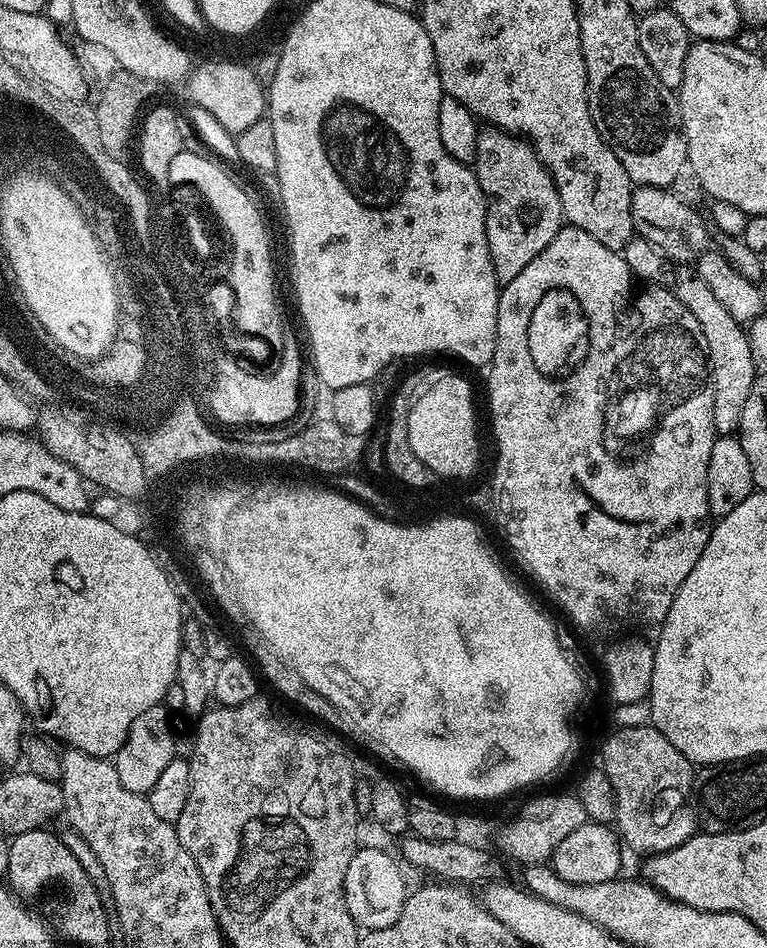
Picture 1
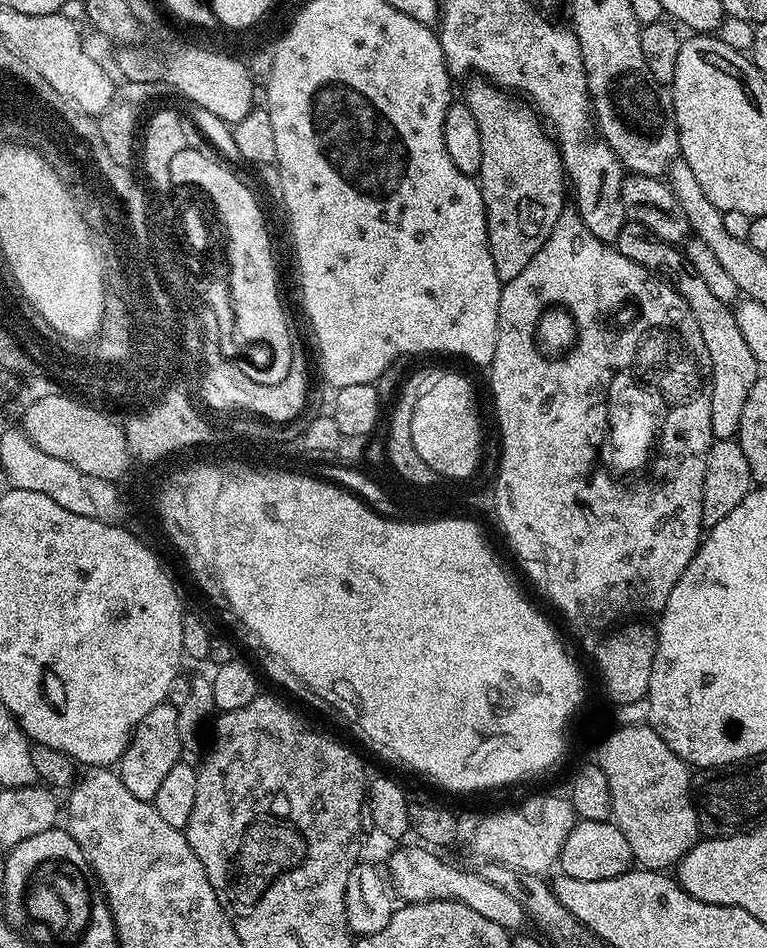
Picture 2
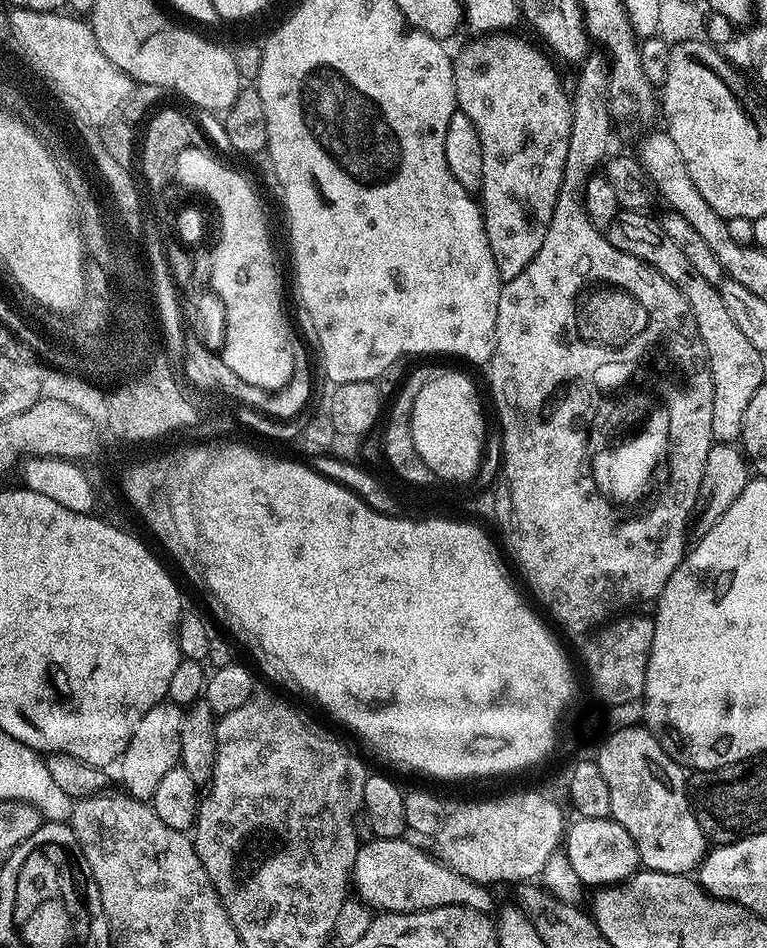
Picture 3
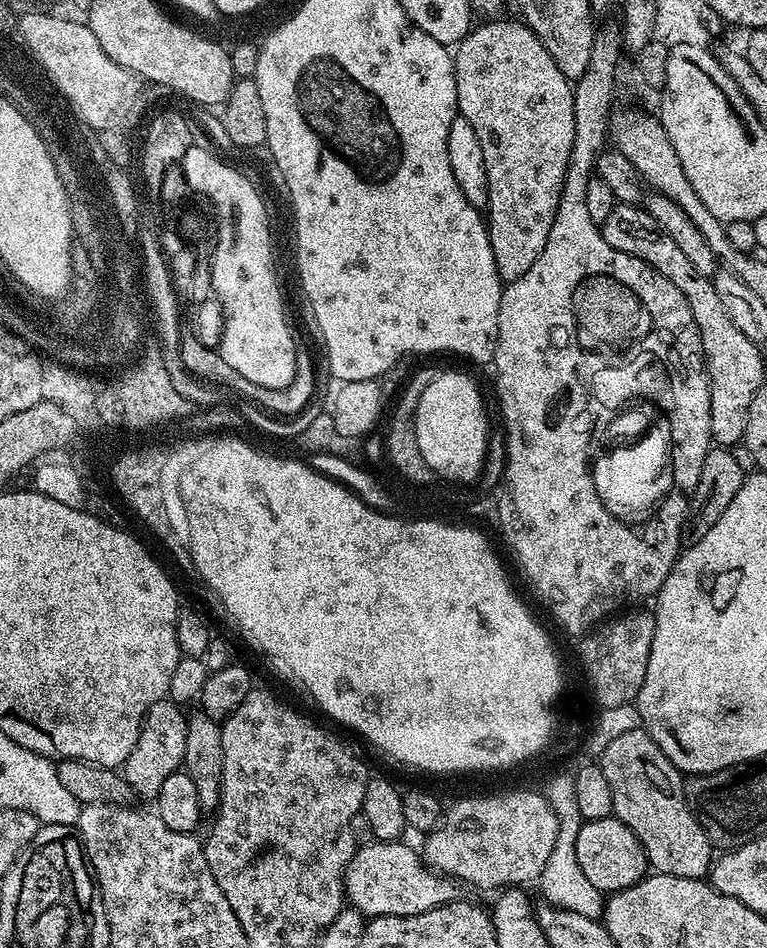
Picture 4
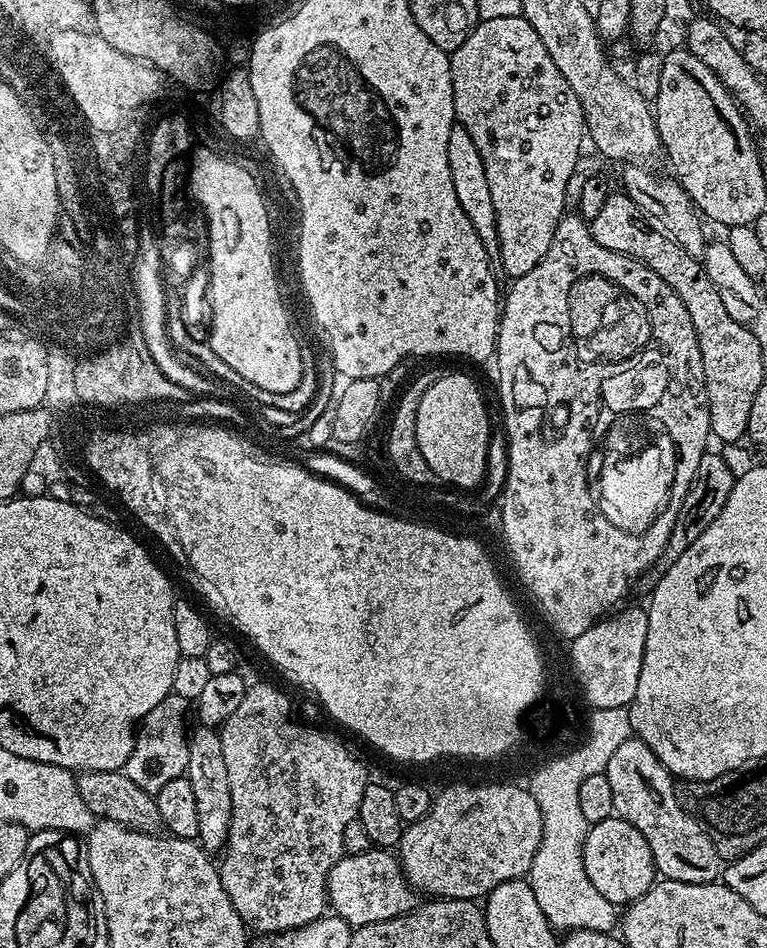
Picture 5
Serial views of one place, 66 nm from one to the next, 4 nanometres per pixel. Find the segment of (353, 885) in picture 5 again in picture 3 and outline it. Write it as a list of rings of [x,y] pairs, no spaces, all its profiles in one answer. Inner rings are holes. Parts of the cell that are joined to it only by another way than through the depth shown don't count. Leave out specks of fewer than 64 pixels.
[[[373,838],[361,843],[352,867],[352,880],[355,891],[356,888],[360,891],[357,892],[359,899],[380,912],[425,912],[442,906],[466,906],[485,914],[493,911],[491,887],[458,874],[443,860],[432,856],[411,844],[408,838]]]

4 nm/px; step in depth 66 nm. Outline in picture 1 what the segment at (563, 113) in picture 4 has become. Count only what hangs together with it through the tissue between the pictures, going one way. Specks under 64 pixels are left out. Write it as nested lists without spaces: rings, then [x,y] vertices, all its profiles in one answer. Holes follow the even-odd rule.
[[[484,126],[480,129],[474,161],[476,181],[484,192],[486,238],[494,274],[501,285],[509,284],[565,227],[564,211],[554,178],[548,173],[541,153],[527,144],[527,139],[503,128]]]

